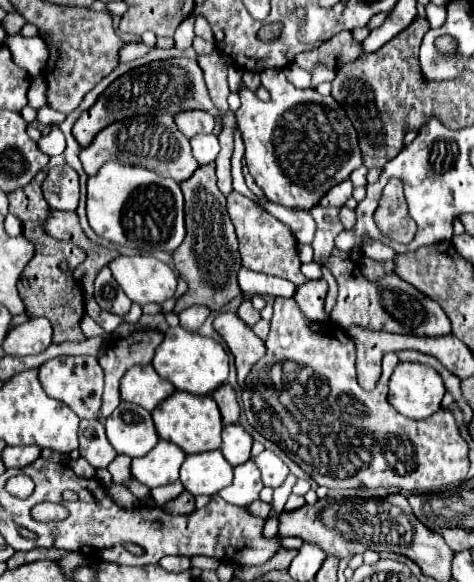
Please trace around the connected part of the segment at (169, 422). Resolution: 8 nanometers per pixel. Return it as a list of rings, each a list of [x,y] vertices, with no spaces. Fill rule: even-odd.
[[[175,391],[159,407],[155,407],[153,421],[155,421],[157,435],[163,441],[169,441],[169,443],[181,447],[187,455],[213,451],[213,449],[219,449],[219,445],[221,445],[221,429],[223,429],[221,413],[217,409],[217,403],[209,395],[199,397],[199,395]]]

